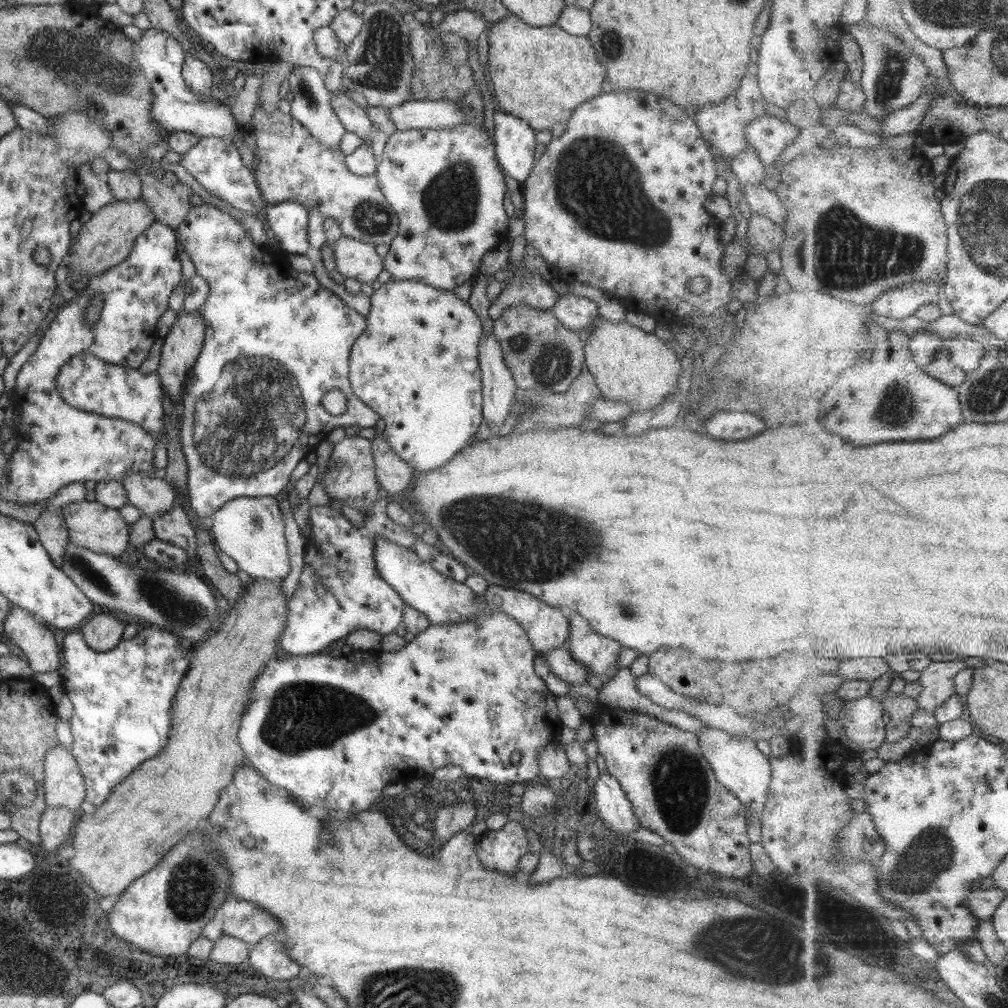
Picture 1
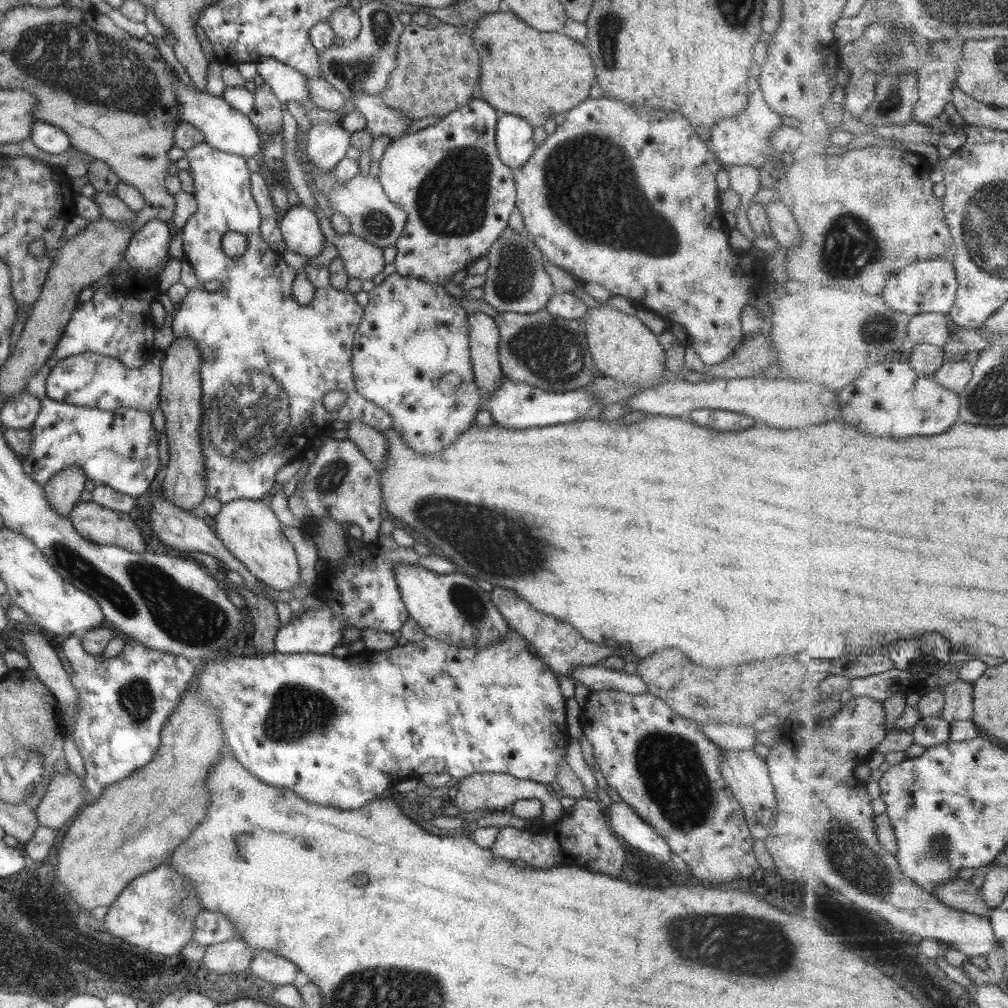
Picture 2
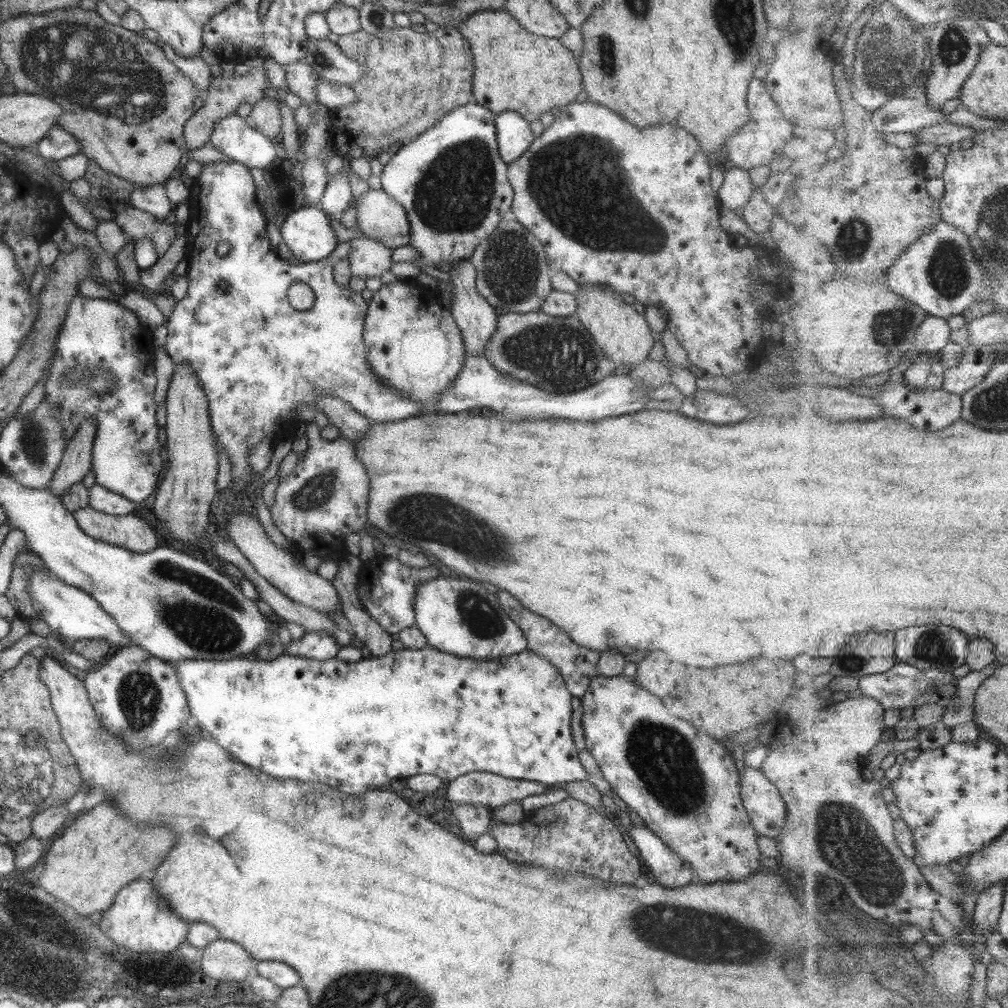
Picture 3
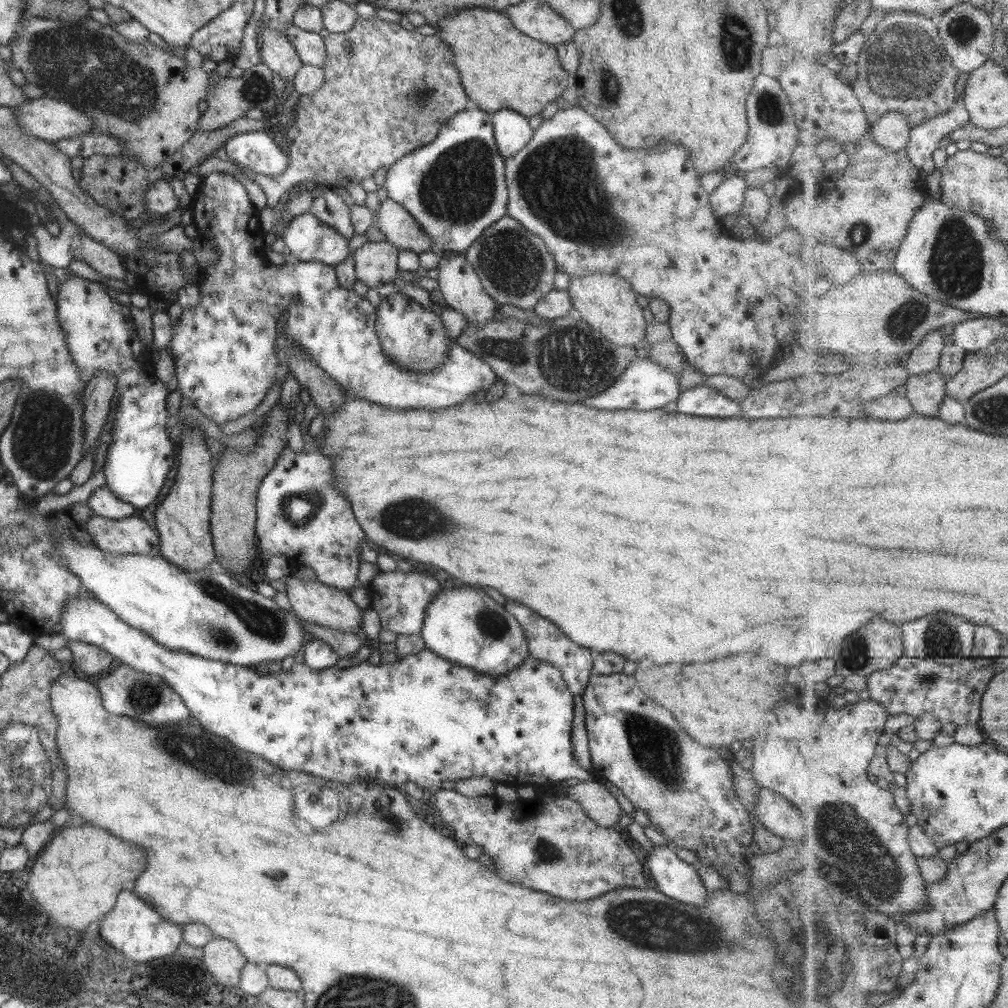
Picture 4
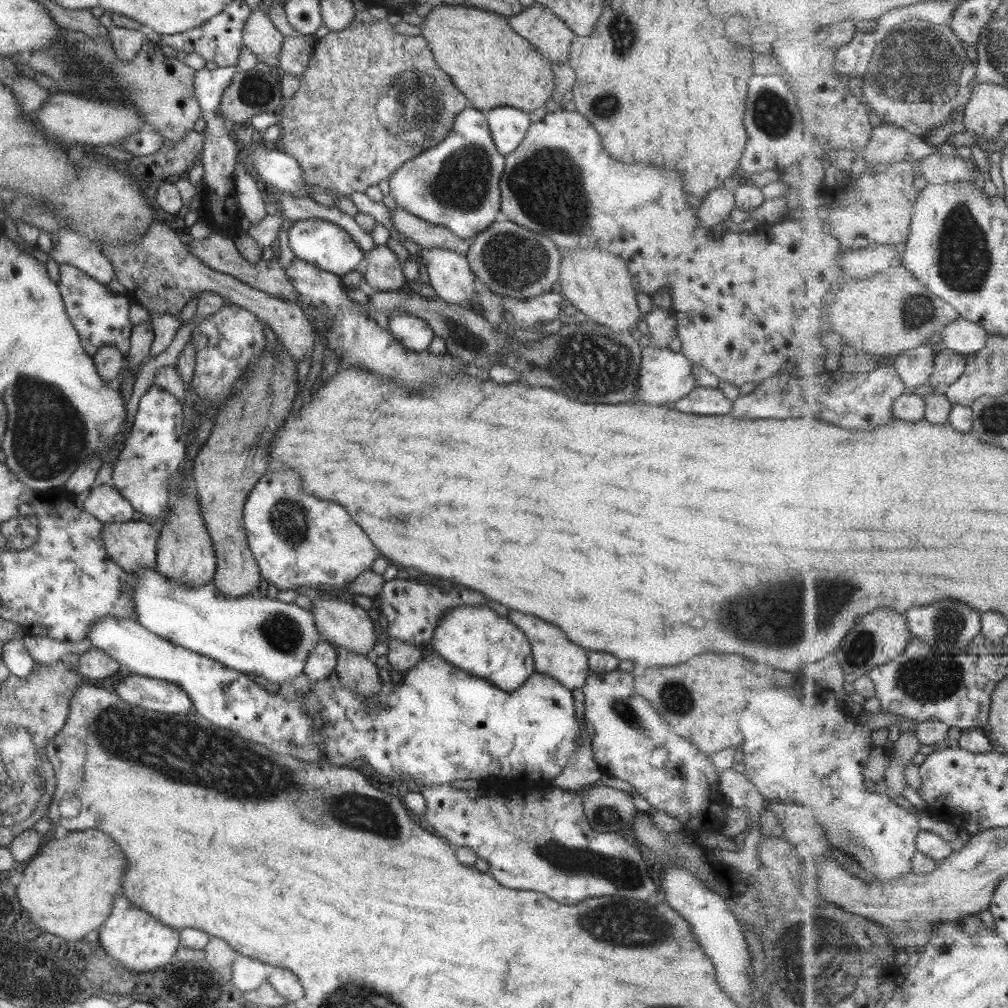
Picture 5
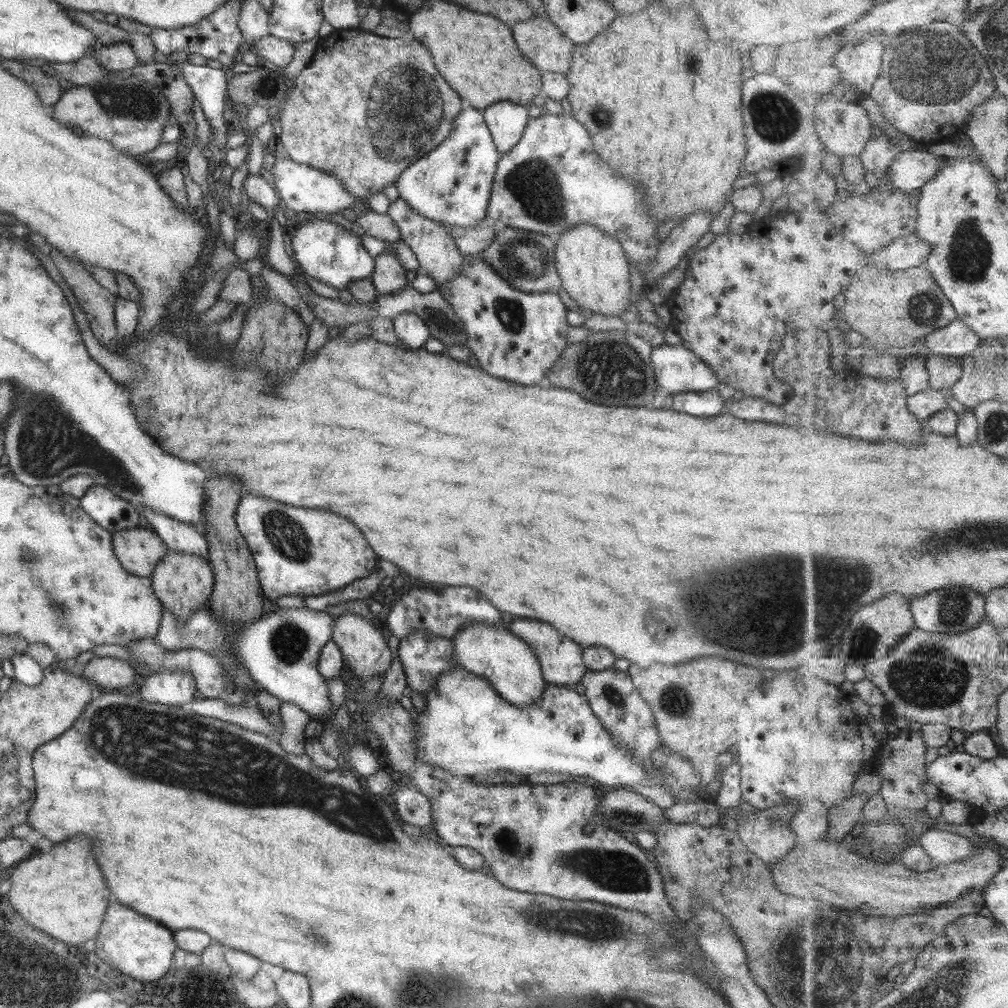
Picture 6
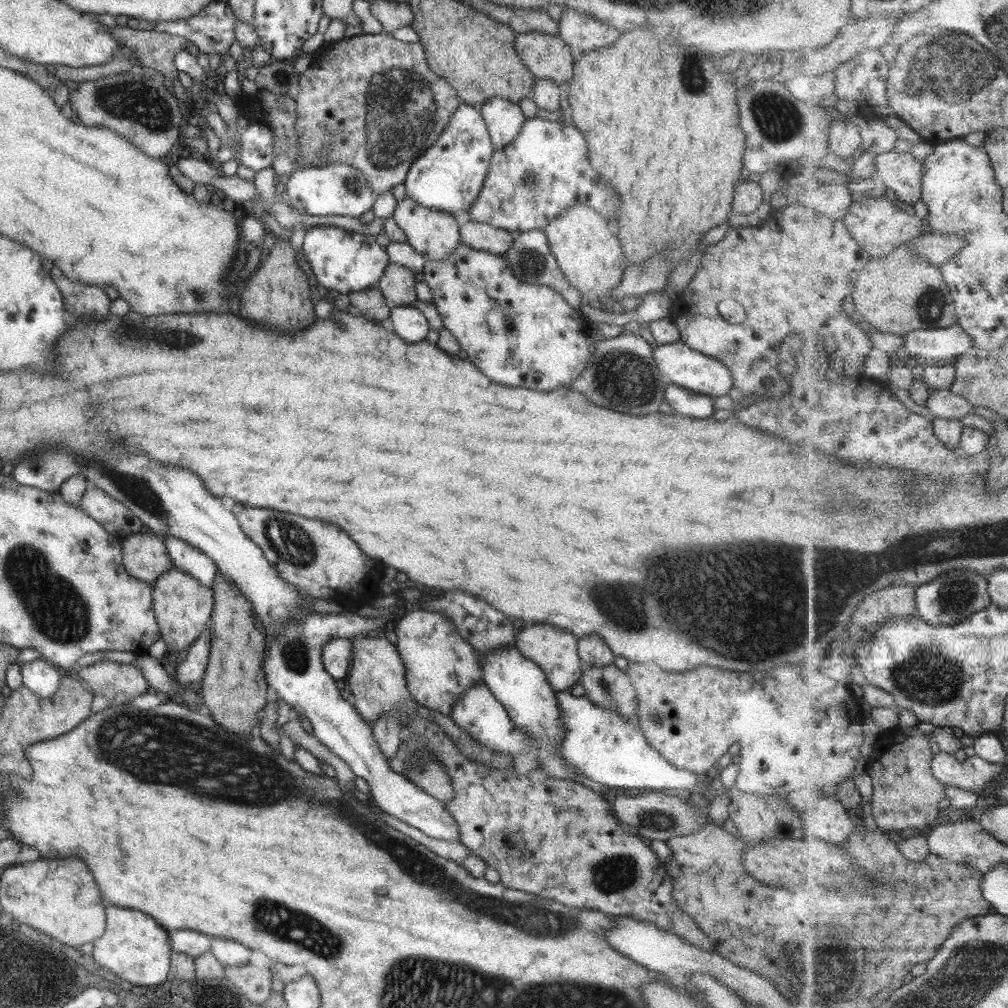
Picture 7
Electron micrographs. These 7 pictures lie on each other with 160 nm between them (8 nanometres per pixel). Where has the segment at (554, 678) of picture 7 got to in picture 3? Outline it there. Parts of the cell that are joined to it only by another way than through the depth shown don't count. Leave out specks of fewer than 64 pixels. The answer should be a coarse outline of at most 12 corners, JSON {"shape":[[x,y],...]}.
{"shape":[[499,590],[525,650],[558,670],[572,697],[597,674],[600,653]]}

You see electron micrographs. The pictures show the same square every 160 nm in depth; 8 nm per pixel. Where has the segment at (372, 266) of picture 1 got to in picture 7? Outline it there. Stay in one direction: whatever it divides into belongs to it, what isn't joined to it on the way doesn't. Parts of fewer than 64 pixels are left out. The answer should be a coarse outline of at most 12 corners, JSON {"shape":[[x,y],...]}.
{"shape":[[389,263],[375,288],[389,309],[416,300],[414,274]]}

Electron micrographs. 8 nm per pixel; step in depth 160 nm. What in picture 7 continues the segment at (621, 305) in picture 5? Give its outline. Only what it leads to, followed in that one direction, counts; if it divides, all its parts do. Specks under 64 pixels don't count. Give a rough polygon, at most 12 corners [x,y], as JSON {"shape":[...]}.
{"shape":[[575,203],[541,230],[580,296],[609,298],[627,264],[613,227]]}

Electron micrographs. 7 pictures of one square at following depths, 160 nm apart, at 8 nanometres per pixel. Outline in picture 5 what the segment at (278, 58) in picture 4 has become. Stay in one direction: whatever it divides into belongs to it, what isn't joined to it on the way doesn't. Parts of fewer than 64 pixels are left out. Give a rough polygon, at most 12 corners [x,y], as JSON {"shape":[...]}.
{"shape":[[259,9],[250,11],[242,46],[278,72],[284,36]]}

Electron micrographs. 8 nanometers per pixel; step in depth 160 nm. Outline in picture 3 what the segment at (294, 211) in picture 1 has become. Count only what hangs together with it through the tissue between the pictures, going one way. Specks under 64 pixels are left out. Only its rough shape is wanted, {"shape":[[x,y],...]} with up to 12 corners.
{"shape":[[311,204],[280,226],[299,263],[331,257],[337,243],[325,213]]}

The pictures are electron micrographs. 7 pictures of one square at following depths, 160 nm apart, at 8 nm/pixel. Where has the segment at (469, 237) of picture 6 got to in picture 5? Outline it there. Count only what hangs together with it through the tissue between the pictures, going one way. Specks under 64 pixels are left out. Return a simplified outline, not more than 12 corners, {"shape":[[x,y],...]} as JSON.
{"shape":[[395,207],[391,224],[420,249],[465,254],[471,239],[461,240]]}

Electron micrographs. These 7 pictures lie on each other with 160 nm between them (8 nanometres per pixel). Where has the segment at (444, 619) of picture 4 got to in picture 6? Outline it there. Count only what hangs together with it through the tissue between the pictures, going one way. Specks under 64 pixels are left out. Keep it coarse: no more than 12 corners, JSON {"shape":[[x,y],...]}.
{"shape":[[469,623],[449,639],[456,664],[519,708],[545,682],[527,644]]}

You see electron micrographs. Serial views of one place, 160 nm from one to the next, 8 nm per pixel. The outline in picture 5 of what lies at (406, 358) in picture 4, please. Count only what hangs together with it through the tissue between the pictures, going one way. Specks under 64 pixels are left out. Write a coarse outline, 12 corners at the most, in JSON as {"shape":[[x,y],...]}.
{"shape":[[393,312],[387,331],[405,350],[420,353],[433,331],[418,317]]}

